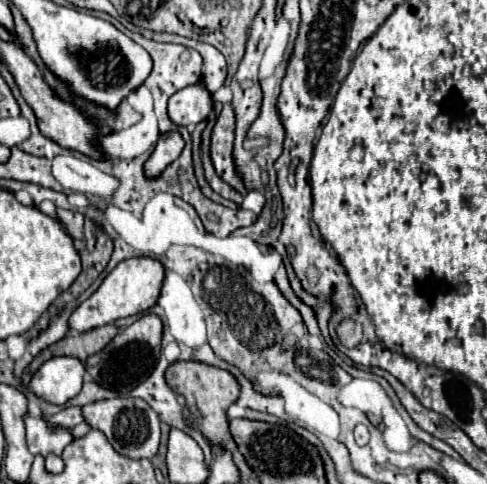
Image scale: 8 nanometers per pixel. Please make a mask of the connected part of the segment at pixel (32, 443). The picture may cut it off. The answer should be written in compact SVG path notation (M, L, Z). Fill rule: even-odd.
M28 414L28 420L26 420L26 442L28 442L28 448L32 454L62 454L64 446L68 446L72 442L72 434L70 430L66 428L60 428L60 430L52 430L48 426L48 422L38 416L38 418L32 418Z

